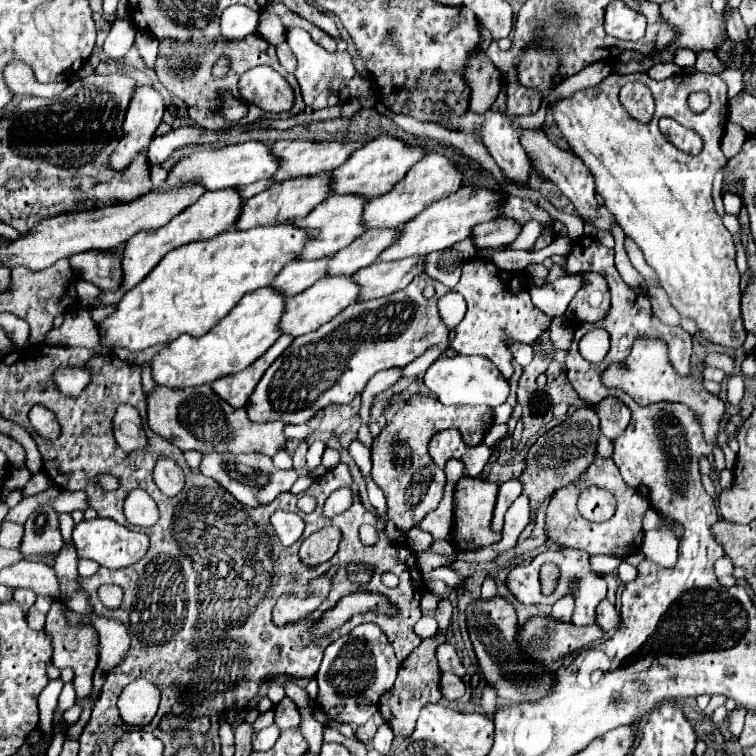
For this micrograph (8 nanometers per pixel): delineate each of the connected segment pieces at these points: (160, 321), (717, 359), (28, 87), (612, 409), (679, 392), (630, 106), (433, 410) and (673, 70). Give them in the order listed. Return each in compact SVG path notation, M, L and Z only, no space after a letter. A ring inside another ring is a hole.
M286 220L272 226L250 228L250 230L232 228L210 240L198 240L182 248L176 248L168 252L160 260L160 264L140 284L136 284L130 292L122 296L122 300L118 302L118 310L98 326L100 338L104 344L112 348L124 346L130 350L144 350L154 344L172 342L180 334L202 336L210 328L214 328L214 324L218 324L238 304L238 300L246 292L252 292L262 286L270 286L272 280L288 262L298 260L298 256L302 254L302 248L306 246L306 240L310 240L310 232L306 232L304 228L298 228L292 220Z
M716 352L708 354L708 356L704 358L704 362L706 362L706 366L716 366L716 368L724 370L726 376L730 376L732 370L734 370L734 366L736 366L736 362L734 362L732 356L728 356L728 354L716 354Z
M12 62L6 66L4 72L6 86L16 94L16 96L42 96L42 98L52 98L60 94L68 84L58 82L58 84L40 84L34 80L34 74L30 72L28 64L22 62Z
M608 396L606 400L598 402L594 412L600 418L600 432L610 442L614 442L618 436L622 436L622 432L630 424L630 410L626 408L626 404L622 404L622 400L618 400L614 396Z
M640 336L638 340L634 340L634 348L632 348L630 356L626 358L626 370L606 370L604 384L606 386L616 386L616 388L628 392L640 406L654 404L654 402L660 402L660 400L662 402L682 402L682 404L686 404L696 414L704 438L713 448L713 469L719 479L726 465L724 454L718 446L718 436L716 434L720 430L720 422L724 418L726 404L718 396L710 394L704 388L702 370L704 370L704 364L696 364L688 376L678 376L674 372L674 366L668 360L668 344L664 340L658 340L658 338Z
M628 82L620 90L620 102L628 110L628 114L642 124L648 124L652 120L655 111L655 102L650 88L642 82Z
M412 396L404 408L388 422L378 440L372 444L372 480L382 488L386 502L388 502L388 516L394 524L402 530L410 530L416 526L428 512L436 510L438 502L442 500L446 476L442 468L438 468L430 454L428 442L430 436L446 430L446 428L460 428L462 440L466 446L478 446L488 432L492 422L492 408L470 408L458 406L450 408L440 404L438 398L432 396Z
M660 62L660 64L654 64L648 74L654 78L654 80L662 80L662 78L670 78L672 74L678 74L682 68L672 64L672 62Z

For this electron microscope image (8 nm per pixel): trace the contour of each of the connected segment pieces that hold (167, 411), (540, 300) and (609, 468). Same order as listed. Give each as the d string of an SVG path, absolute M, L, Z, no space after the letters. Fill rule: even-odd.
M156 384L150 394L146 394L148 404L148 426L174 442L180 450L198 450L206 452L262 452L274 456L280 448L286 446L286 436L282 432L282 422L254 424L248 418L246 408L234 408L226 404L210 384L198 388L166 388Z
M576 272L576 274L568 274L558 278L556 282L548 282L542 288L534 286L532 278L526 278L532 302L536 308L540 308L542 312L546 312L550 318L562 316L570 304L570 300L576 296L578 288L582 286L586 272Z
M596 458L592 462L592 466L572 484L560 488L558 492L552 494L552 500L548 504L548 512L546 512L546 526L544 526L544 534L546 534L546 542L552 542L560 548L578 548L584 550L588 554L608 554L608 556L616 556L616 558L626 558L632 554L638 554L642 548L642 538L644 538L644 530L642 530L642 518L644 512L648 510L648 498L642 496L636 488L628 486L620 472L618 466L608 458ZM582 488L604 488L610 494L614 494L616 498L616 512L608 522L590 522L586 518L580 516L578 512L578 492L582 492Z

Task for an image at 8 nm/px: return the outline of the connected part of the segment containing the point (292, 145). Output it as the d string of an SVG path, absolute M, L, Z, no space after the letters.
M368 138L356 140L356 142L340 142L340 140L320 140L320 142L312 142L312 140L278 140L274 144L270 144L270 152L280 160L280 170L274 174L274 182L282 182L282 180L290 180L296 176L312 176L318 172L332 172L334 168L342 166L348 156L352 152L356 152L358 148L362 148L366 142L370 142Z

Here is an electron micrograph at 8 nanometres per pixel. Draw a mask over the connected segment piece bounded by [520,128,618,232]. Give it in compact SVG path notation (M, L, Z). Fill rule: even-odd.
M524 128L520 132L520 144L526 150L530 164L534 170L538 170L546 180L550 180L554 186L558 186L558 190L576 206L576 214L584 220L590 222L596 230L606 230L612 232L614 226L618 226L618 222L614 220L614 216L610 216L610 212L606 212L606 206L598 206L596 202L596 188L594 188L594 178L592 174L586 170L586 166L582 164L582 160L578 156L574 156L568 150L562 150L558 146L554 146L546 134L542 130L534 130L534 128Z

